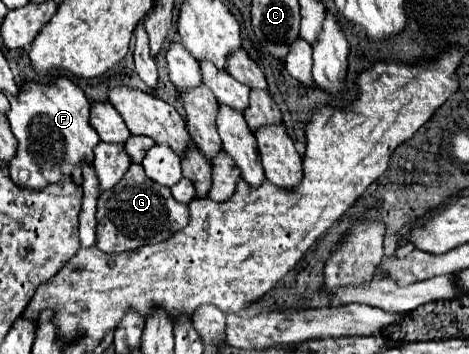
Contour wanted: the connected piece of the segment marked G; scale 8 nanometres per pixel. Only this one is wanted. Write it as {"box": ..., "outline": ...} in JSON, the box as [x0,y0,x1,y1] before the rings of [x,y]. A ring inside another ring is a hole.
{"box":[97,165,189,253],"outline":[[[131,165],[123,179],[97,203],[97,247],[105,253],[133,251],[147,243],[161,243],[181,231],[189,221],[189,207],[177,203],[167,187],[153,183],[141,165]]]}

